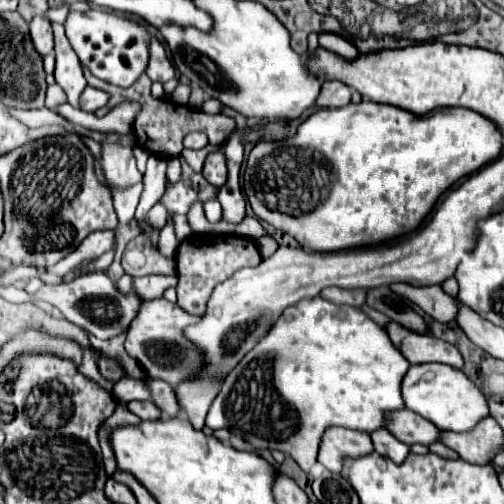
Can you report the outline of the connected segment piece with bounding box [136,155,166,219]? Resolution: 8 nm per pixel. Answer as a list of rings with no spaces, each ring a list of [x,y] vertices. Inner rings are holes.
[[[150,155],[142,185],[144,185],[144,191],[136,209],[136,219],[142,219],[148,213],[148,209],[154,203],[158,203],[160,195],[164,193],[164,187],[166,187],[166,161],[164,159]]]

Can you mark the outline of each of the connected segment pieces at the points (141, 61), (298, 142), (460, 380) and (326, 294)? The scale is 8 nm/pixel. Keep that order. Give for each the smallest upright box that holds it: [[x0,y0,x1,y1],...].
[[64,9,150,89],[244,101,502,251],[402,363,488,431],[320,289,364,307]]

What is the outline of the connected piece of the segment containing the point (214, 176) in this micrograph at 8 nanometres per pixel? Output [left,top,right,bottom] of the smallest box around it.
[202,151,228,187]

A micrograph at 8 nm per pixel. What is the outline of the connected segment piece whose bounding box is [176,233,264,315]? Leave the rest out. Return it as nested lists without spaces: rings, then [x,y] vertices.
[[[192,233],[180,241],[176,251],[176,271],[178,271],[178,307],[190,315],[204,313],[204,303],[212,293],[216,283],[222,283],[232,273],[244,267],[256,267],[264,257],[258,251],[254,239],[238,235],[212,235],[212,233]]]

